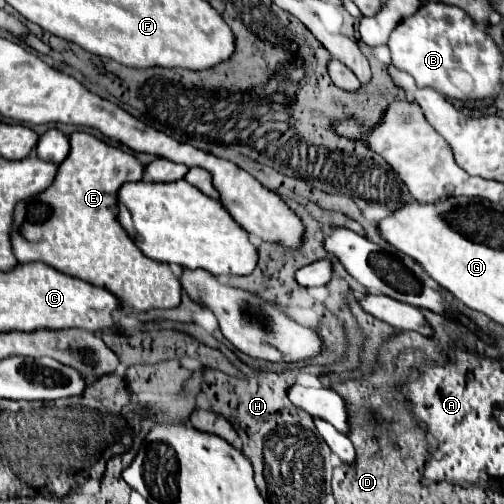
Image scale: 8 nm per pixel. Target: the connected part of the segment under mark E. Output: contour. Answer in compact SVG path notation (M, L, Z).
M74 131L70 135L70 153L58 165L56 177L48 189L42 193L20 201L14 207L12 219L12 251L18 263L28 261L42 261L66 275L78 277L86 283L96 287L106 287L110 293L118 297L122 309L130 311L150 311L150 309L170 309L180 303L180 281L174 277L170 265L156 263L140 253L140 249L130 241L120 223L116 221L116 193L122 183L126 181L140 181L142 179L142 165L138 159L118 147L112 147L90 133Z

